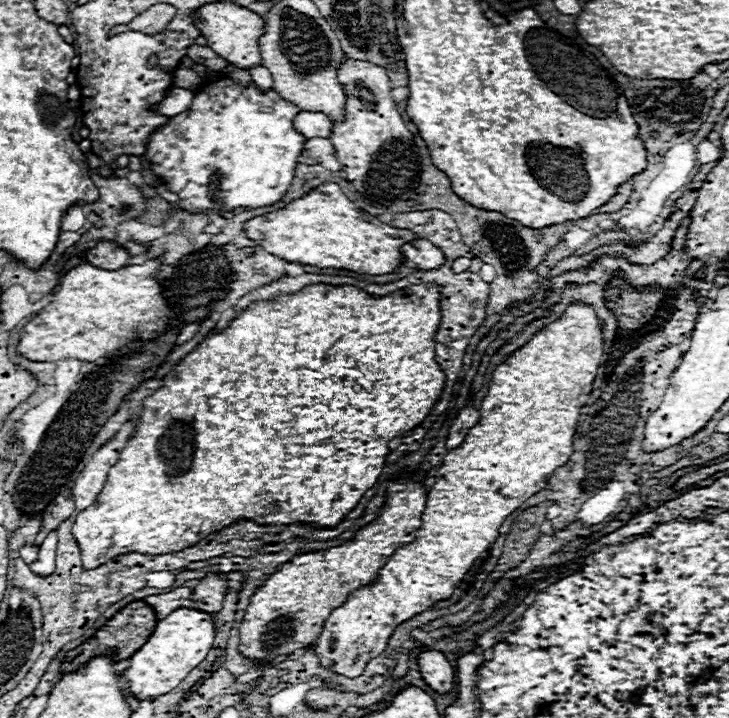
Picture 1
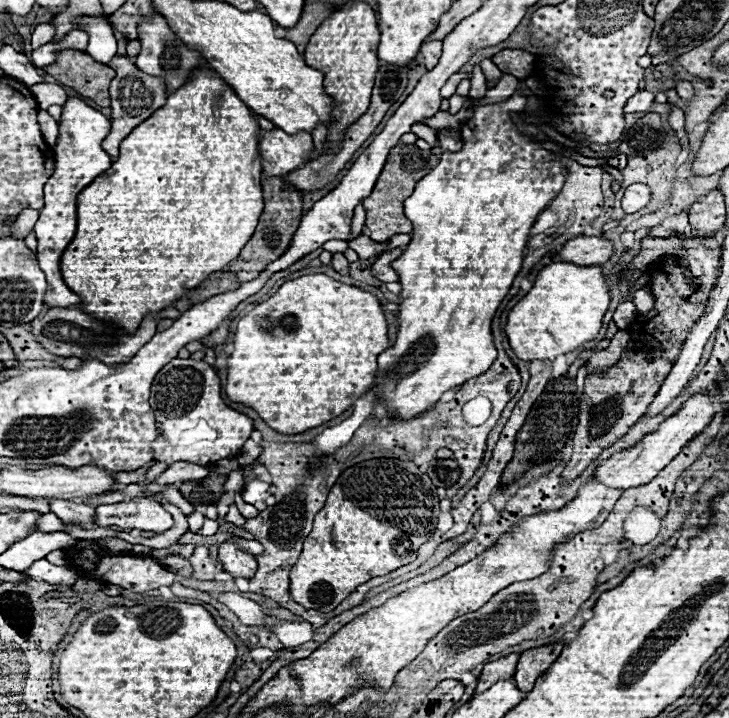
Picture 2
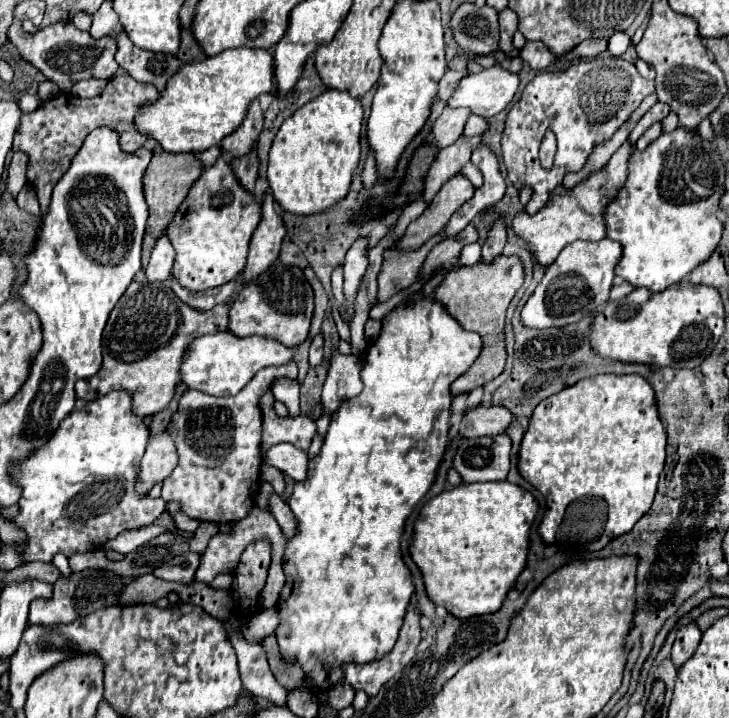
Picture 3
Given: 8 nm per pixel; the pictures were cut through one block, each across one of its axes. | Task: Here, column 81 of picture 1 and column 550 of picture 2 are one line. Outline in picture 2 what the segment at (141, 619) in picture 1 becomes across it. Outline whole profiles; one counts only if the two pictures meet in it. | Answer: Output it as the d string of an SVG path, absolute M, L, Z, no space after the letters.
M550 644L536 650L526 650L520 654L514 682L522 692L530 692L534 688L534 682L538 676L542 676L560 656L564 644Z

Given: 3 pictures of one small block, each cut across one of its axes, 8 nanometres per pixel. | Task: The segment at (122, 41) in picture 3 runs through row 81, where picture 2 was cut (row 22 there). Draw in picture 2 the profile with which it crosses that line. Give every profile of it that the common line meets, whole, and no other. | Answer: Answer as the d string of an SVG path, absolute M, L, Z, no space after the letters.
M152 12L150 18L144 18L140 24L138 24L138 40L142 44L140 48L140 54L136 56L136 66L150 74L150 76L160 76L166 80L166 86L168 86L168 92L180 88L192 74L192 68L198 68L198 66L206 66L206 60L200 56L200 52L196 50L190 50L186 48L186 44L176 36L176 32L168 26L166 18L160 16L158 12Z

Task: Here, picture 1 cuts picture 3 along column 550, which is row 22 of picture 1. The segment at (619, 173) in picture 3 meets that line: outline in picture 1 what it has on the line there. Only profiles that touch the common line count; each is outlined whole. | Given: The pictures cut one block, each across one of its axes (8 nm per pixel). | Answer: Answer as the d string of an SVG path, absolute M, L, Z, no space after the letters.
M216 2L216 4L204 4L196 12L196 26L200 28L200 34L206 38L208 46L222 56L226 62L234 64L236 68L252 68L260 66L260 50L258 50L258 38L262 36L264 22L262 18L234 2Z

